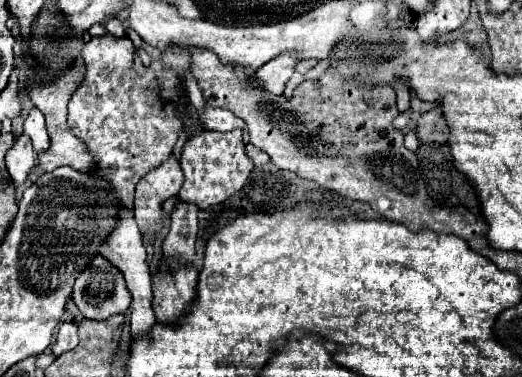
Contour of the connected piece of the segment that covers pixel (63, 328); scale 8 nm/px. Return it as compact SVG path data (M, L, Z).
M64 321L60 323L58 335L56 335L56 343L52 347L52 353L56 357L60 357L66 351L72 351L78 345L78 333L76 333L76 325L72 321Z

